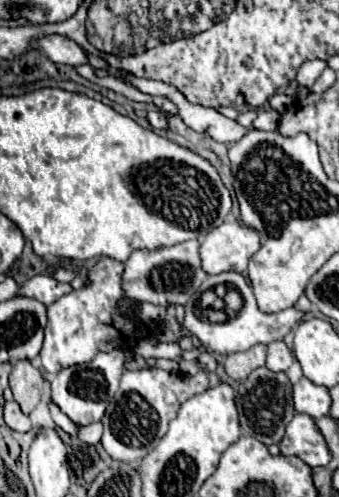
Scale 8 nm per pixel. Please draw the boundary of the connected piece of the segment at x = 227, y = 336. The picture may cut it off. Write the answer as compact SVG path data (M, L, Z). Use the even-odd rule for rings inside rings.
M222 272L218 276L208 276L204 280L204 284L200 286L200 292L206 292L206 290L212 290L216 284L230 284L234 286L240 294L242 294L242 308L236 312L234 318L226 318L226 320L210 320L208 318L208 312L202 312L198 308L198 302L196 300L190 300L186 302L184 310L186 310L186 316L184 316L184 322L182 326L194 334L210 352L218 352L218 354L232 354L232 352L244 352L248 350L250 346L254 344L270 344L274 340L282 340L300 320L302 320L302 312L298 312L296 308L288 308L288 310L282 310L282 312L276 312L276 314L266 314L262 312L258 306L256 306L256 300L254 300L254 294L252 294L252 288L250 284L236 272Z

